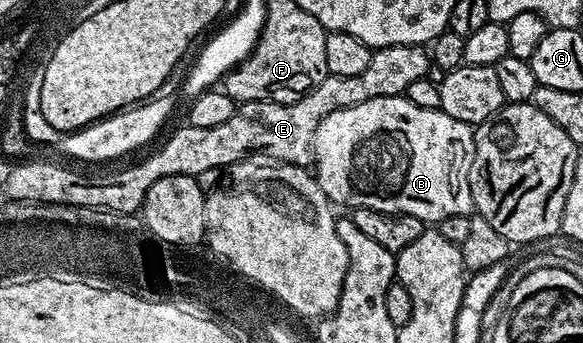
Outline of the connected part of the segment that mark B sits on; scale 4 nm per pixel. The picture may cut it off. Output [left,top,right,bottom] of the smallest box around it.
[312,96,474,222]

